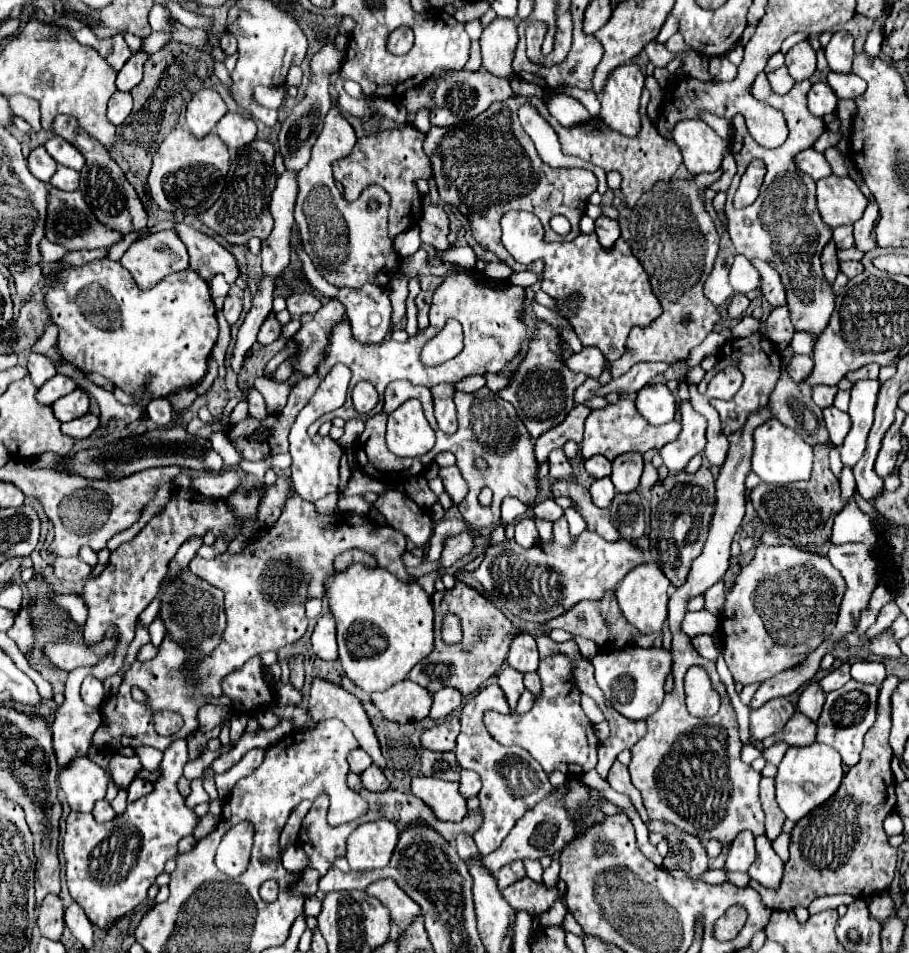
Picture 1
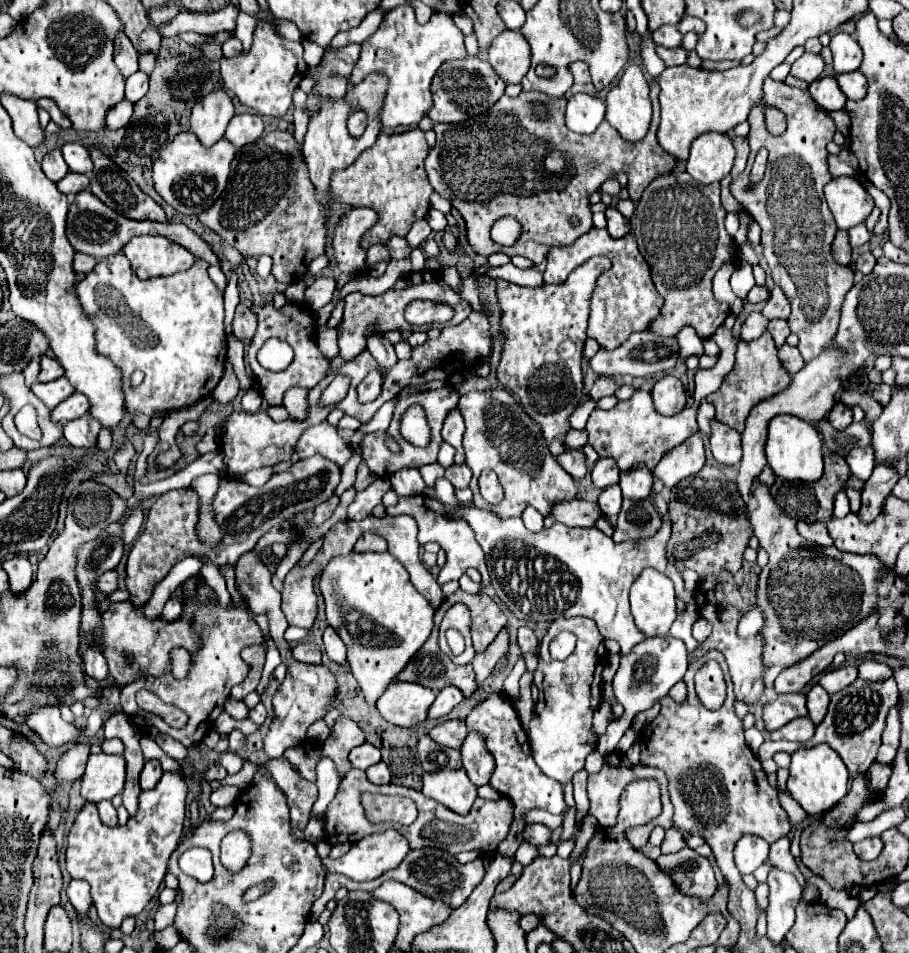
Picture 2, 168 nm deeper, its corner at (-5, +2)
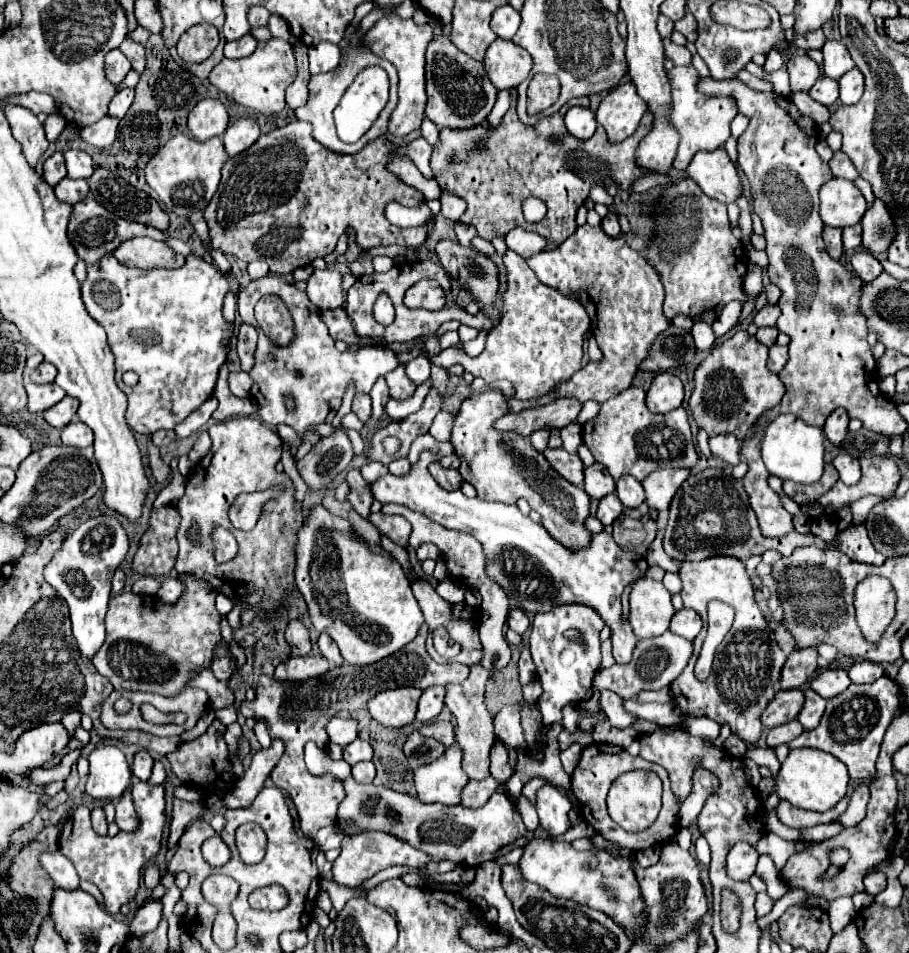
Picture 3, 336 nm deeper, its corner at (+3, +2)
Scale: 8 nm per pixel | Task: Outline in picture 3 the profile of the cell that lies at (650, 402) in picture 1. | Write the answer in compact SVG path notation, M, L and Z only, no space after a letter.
M662 372L654 378L648 390L646 406L654 414L668 414L670 410L682 404L682 398L684 398L684 388L680 378L672 372Z

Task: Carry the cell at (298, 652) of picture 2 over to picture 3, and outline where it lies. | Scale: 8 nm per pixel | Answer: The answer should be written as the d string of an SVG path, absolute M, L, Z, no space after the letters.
M292 620L286 628L286 642L292 646L294 654L306 656L311 652L312 644L308 629L300 620Z

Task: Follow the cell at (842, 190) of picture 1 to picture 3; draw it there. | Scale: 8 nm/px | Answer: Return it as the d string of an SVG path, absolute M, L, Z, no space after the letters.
M832 178L820 188L820 218L828 226L844 228L860 222L866 200L850 180Z

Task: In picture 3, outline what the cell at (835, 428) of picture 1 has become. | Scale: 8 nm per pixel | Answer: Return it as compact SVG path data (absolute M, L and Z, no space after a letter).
M844 408L832 412L824 424L824 434L826 438L834 444L834 446L842 446L844 440L846 440L846 432L848 432L848 414Z

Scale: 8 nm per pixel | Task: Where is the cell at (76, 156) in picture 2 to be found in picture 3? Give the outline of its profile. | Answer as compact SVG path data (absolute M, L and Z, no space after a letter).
M66 150L64 158L66 158L66 168L68 168L68 178L88 180L94 174L94 160L86 152Z

